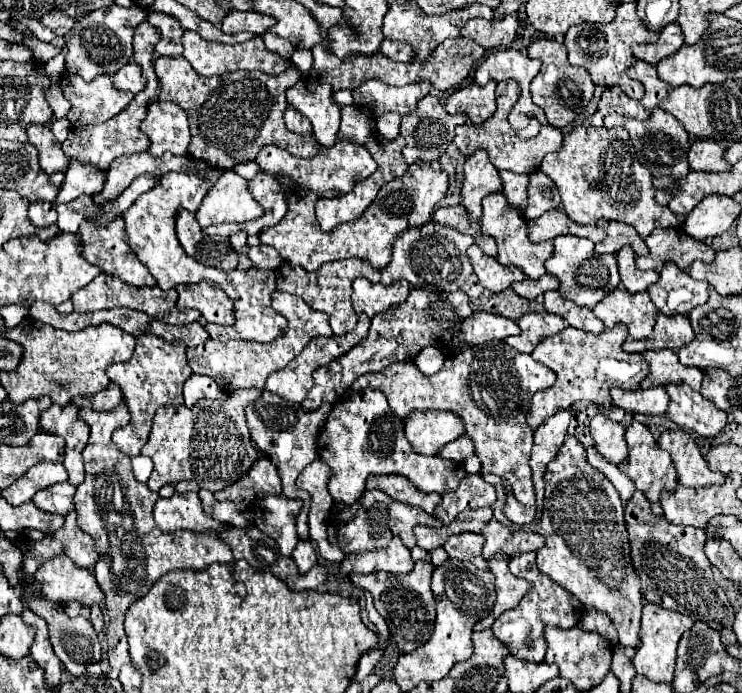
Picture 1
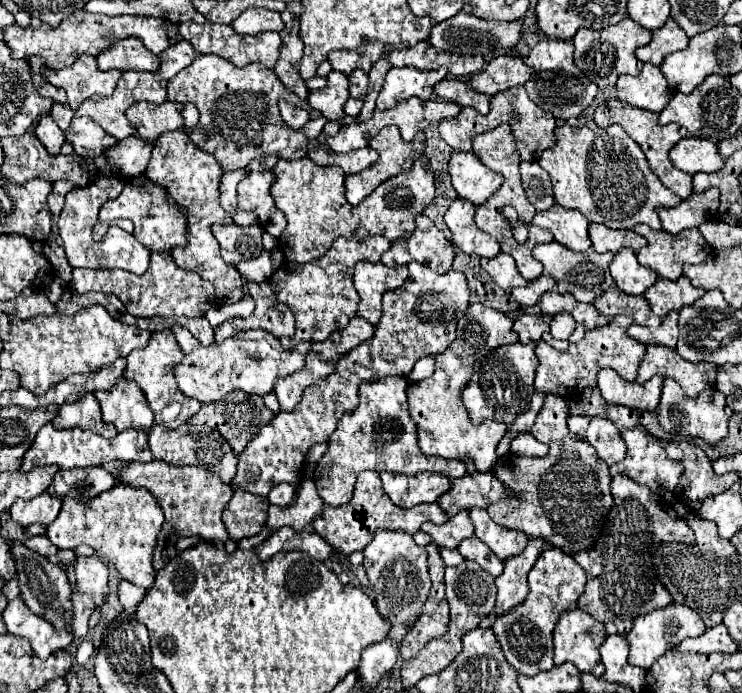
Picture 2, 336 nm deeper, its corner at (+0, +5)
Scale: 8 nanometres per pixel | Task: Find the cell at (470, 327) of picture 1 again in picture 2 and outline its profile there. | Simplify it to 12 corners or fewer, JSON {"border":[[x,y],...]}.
{"border":[[471,304],[435,374],[407,388],[423,454],[493,468],[503,422],[471,424],[473,360],[515,344],[513,320]]}

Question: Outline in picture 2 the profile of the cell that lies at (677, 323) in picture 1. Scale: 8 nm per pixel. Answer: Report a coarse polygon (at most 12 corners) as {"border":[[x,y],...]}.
{"border":[[669,312],[659,328],[633,324],[629,336],[643,344],[675,348],[679,314]]}

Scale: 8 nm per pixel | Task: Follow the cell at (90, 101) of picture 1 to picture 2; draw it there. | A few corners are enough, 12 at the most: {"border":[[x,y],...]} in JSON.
{"border":[[93,56],[47,70],[77,110],[93,94],[109,96],[121,72],[101,72]]}

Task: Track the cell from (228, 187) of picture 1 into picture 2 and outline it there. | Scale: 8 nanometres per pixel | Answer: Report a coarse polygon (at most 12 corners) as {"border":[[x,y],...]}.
{"border":[[249,172],[237,206],[255,212],[261,228],[281,236],[285,216],[269,188],[273,172]]}

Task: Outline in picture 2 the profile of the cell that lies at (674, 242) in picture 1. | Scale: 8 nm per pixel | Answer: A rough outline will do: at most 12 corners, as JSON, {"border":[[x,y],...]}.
{"border":[[649,226],[633,230],[647,238],[639,264],[677,280],[683,264],[699,264],[711,246],[697,228],[669,234]]}

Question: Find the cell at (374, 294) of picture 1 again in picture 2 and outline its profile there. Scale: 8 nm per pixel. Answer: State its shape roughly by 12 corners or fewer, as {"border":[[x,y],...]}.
{"border":[[357,262],[359,316],[379,322],[385,292],[407,280],[407,266]]}

